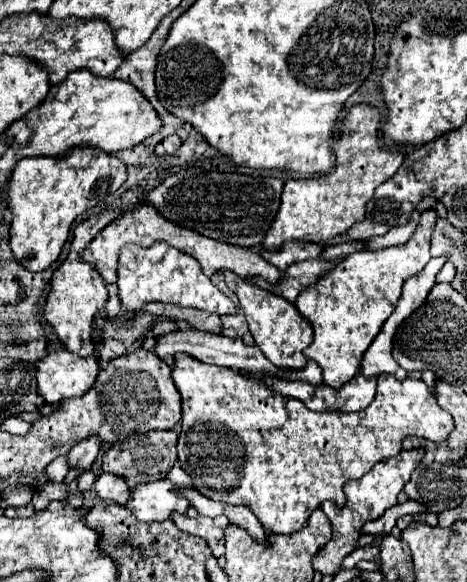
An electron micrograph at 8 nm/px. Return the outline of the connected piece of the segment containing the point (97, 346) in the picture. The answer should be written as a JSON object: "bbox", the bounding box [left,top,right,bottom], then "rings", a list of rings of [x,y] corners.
{"bbox":[36,341,102,405],"rings":[[[94,341],[94,353],[88,357],[88,359],[82,359],[80,355],[60,347],[52,353],[48,353],[44,359],[40,359],[36,363],[36,369],[38,369],[38,389],[40,389],[40,395],[46,399],[46,403],[50,405],[56,405],[60,403],[62,399],[68,399],[68,397],[78,397],[78,395],[84,395],[88,391],[88,387],[94,383],[100,367],[98,367],[98,355],[100,355],[100,349],[102,349],[102,341]]]}

